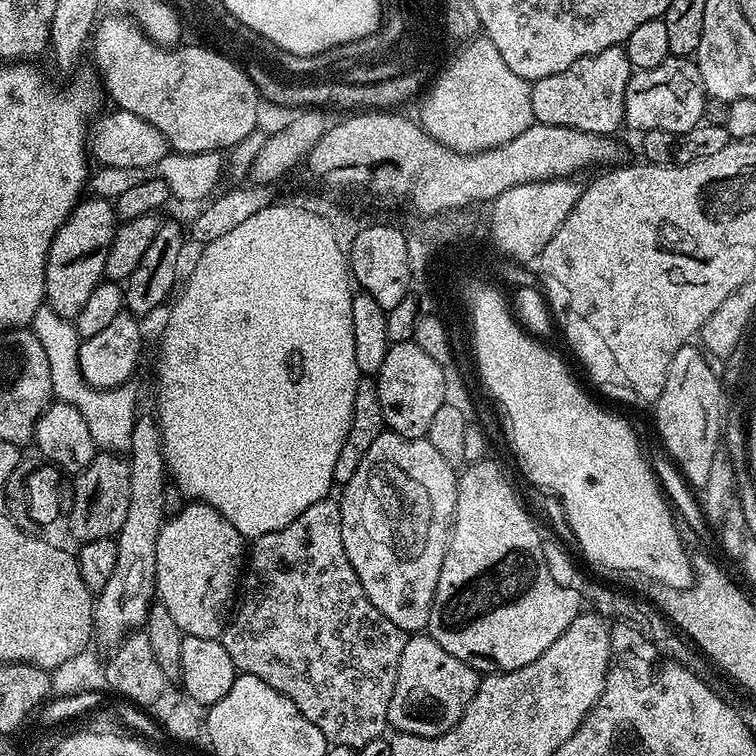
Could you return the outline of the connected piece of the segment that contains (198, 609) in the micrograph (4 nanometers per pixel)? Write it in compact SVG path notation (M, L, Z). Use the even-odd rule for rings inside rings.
M185 503L184 509L176 517L165 519L160 527L156 547L156 595L159 603L164 604L166 610L170 610L174 622L178 622L185 636L211 640L220 640L223 637L234 608L234 601L237 599L236 583L241 583L242 561L245 556L245 537L241 536L240 531L222 514L218 514L218 510L214 510L208 504Z

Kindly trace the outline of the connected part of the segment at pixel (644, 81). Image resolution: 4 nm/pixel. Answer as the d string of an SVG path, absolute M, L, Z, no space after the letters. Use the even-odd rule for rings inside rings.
M669 58L650 70L633 71L626 86L624 124L632 127L636 134L691 132L701 127L708 99L696 63L688 58Z

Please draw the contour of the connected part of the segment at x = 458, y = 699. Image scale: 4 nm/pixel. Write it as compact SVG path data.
M428 634L408 636L398 662L398 678L390 698L388 723L397 733L437 736L446 734L462 718L476 693L481 677L472 665L454 658Z

